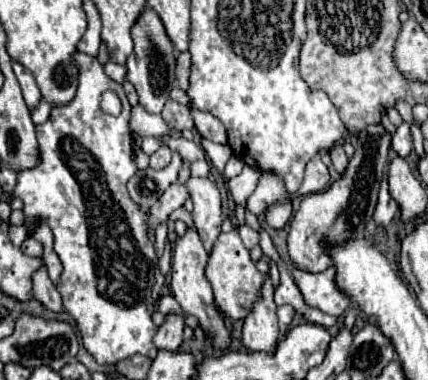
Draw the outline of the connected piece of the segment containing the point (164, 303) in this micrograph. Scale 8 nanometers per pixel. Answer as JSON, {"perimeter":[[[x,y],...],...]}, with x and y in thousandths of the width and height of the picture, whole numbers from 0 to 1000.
{"perimeter":[[[388,774],[388,779],[374,779],[369,789],[369,811],[379,826],[393,826],[393,821],[411,821],[411,826],[430,826],[416,805],[416,795],[402,784],[402,774]]]}

